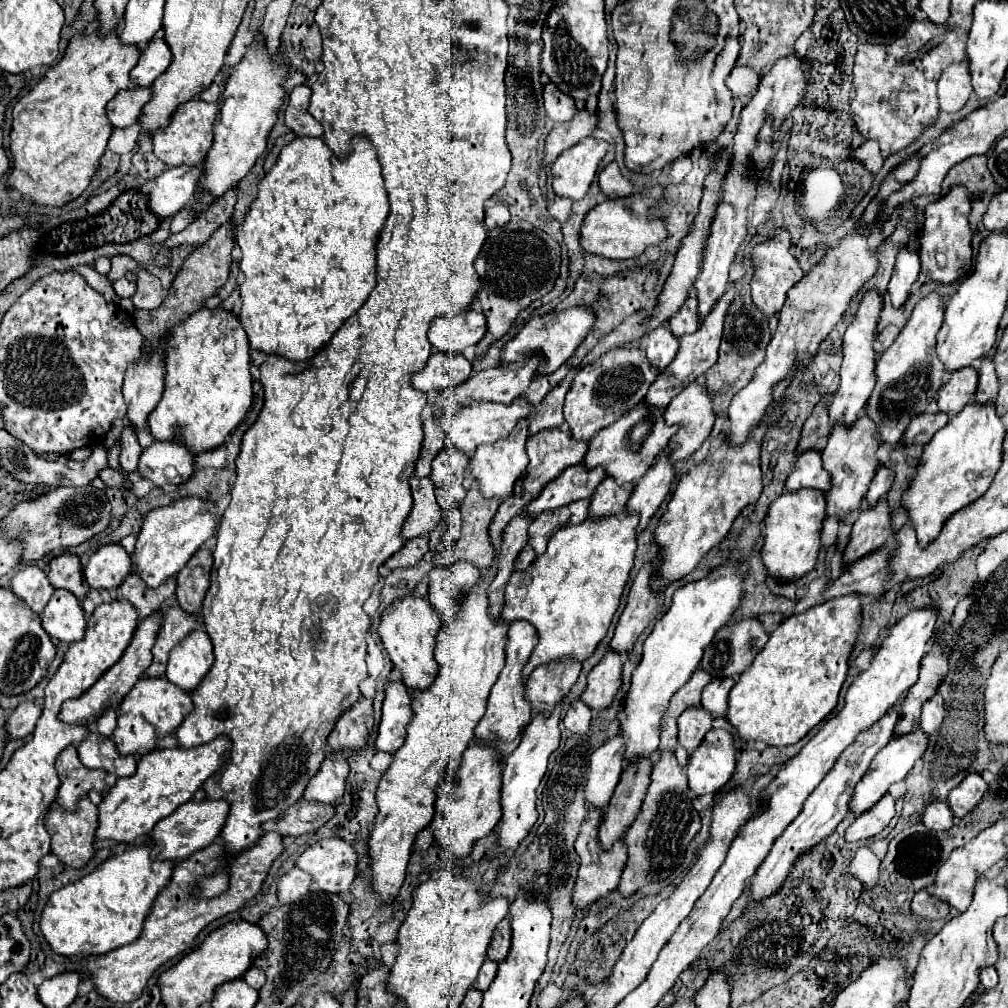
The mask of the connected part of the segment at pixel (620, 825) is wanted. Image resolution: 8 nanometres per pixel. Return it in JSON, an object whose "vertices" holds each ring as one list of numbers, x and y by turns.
{"vertices":[[645,758,641,762,629,764,625,772,621,774,621,780,609,800,609,806,599,826,597,838,603,850,609,850,617,840,621,840,625,830,637,818,641,802,649,786,651,768,653,768,653,762]]}

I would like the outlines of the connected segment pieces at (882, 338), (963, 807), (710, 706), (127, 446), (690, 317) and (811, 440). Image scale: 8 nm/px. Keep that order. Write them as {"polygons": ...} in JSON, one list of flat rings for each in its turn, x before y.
{"polygons":[[[889,324,889,326,879,330,877,340,883,344,883,348,889,348,889,344,893,344,893,340,897,338,897,332,899,332,899,328,895,324]],[[969,774,953,792,949,794,949,808,957,818,969,814,981,802,983,794,989,790,987,782,979,774]],[[715,678,711,684,703,688,701,706,709,710,713,716,725,716,727,712,727,694,733,688,733,678]],[[125,422,125,428,121,432,121,458,119,458,123,470,135,472,139,464,139,456,141,456,141,446,137,442,137,432,129,422]],[[689,296,689,300,685,300,685,304,679,308,677,316,669,318,669,328,677,338,681,338,685,334,693,334,699,328,697,298,695,296]],[[821,400,803,426,797,454,803,454,805,450,809,450,821,436,827,436,829,432,831,432,831,424,829,424,829,416,827,416,827,406,825,406,825,400]]]}

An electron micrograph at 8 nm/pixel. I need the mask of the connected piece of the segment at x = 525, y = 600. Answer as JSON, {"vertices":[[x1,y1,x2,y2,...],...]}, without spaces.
{"vertices":[[623,512,619,516,565,526,551,536,543,556,533,560,527,570,511,574,505,584,505,606,501,618,507,624,527,620,535,626,539,636,539,642,523,668,525,680,533,668,547,662,565,658,575,658,579,662,587,660,605,638,633,568,637,522,637,514]]}

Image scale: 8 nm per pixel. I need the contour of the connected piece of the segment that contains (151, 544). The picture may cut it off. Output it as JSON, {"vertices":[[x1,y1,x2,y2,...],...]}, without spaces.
{"vertices":[[183,496,169,506,155,508,145,514,141,532,137,536,137,548,133,564,149,588,157,588,165,578,175,576,195,550,215,534,217,528,217,504,199,496]]}

